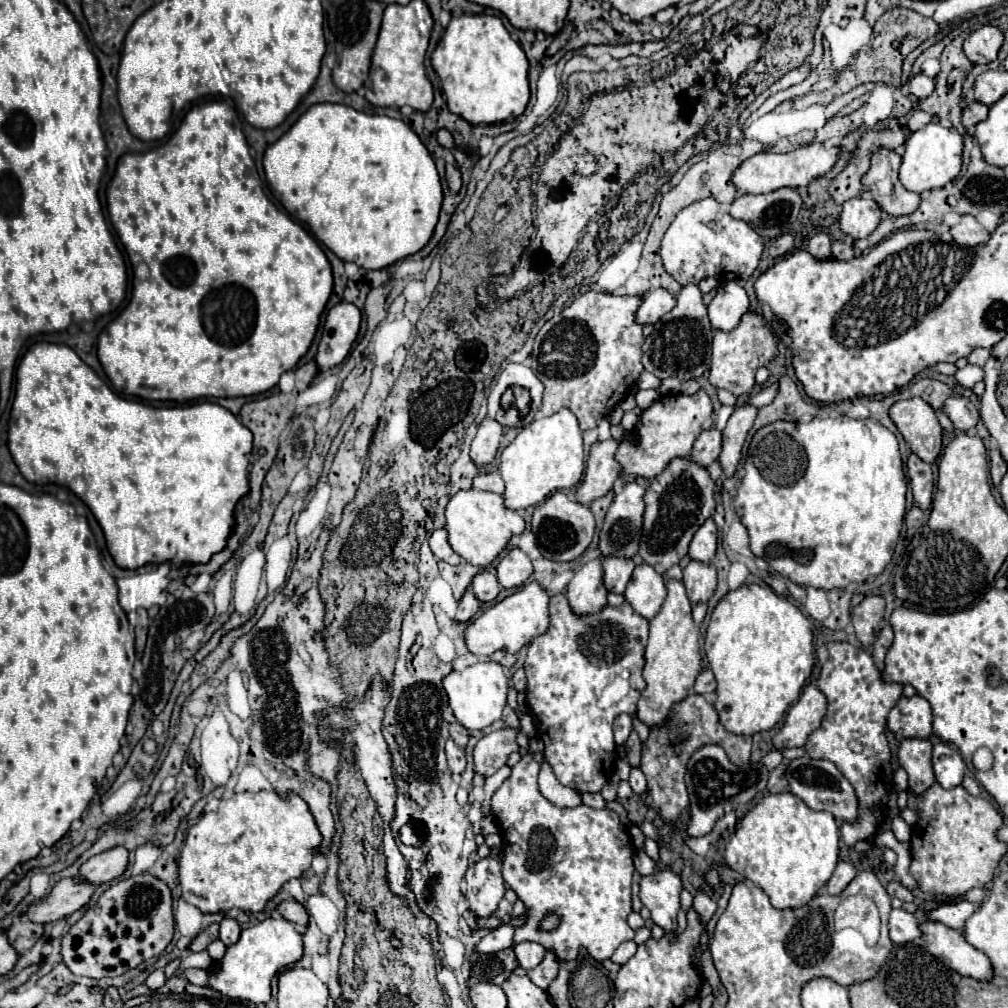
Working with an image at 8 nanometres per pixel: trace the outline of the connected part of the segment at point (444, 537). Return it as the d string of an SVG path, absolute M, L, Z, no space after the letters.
M434 530L430 536L430 550L438 560L444 560L448 564L460 564L460 556L450 548L448 544L448 534L446 530Z

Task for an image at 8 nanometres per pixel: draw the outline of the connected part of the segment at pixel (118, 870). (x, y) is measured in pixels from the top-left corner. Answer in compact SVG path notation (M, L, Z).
M116 846L112 850L106 850L98 856L92 856L90 860L86 860L80 866L80 878L84 878L86 882L100 886L106 882L112 882L114 878L122 876L122 872L126 870L128 864L128 850L122 846Z

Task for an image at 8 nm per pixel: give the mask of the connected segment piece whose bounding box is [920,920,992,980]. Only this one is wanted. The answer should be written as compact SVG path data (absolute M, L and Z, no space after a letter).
M924 920L920 924L920 930L922 946L932 956L940 958L948 968L976 980L992 978L992 964L988 956L970 946L960 930L948 928L942 922L934 920Z

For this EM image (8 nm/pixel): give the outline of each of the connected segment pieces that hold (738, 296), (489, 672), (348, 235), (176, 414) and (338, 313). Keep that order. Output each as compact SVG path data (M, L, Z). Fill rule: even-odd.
M738 280L724 282L714 300L708 304L708 318L718 330L732 330L738 326L742 314L748 312L748 294Z
M486 660L478 662L474 666L468 666L462 672L452 670L444 680L442 686L448 694L450 708L456 716L456 720L468 728L468 730L486 730L490 728L496 720L502 718L502 708L506 704L506 692L508 692L508 676L504 674L502 666Z
M330 102L314 104L294 122L294 126L282 138L278 138L272 146L266 148L262 164L264 164L264 172L266 172L266 180L270 184L270 190L272 190L274 198L280 200L280 204L286 208L286 212L290 216L298 218L300 222L304 222L312 230L312 234L320 240L320 243L322 242L326 248L332 250L340 260L354 262L366 270L388 268L390 264L394 264L410 254L416 254L420 248L426 246L426 242L430 240L434 226L438 222L438 214L440 214L440 206L443 202L443 190L440 186L440 176L436 172L436 164L434 164L430 152L426 150L426 146L414 134L414 130L398 118L364 114L364 112L358 112L358 110L344 106L344 104L330 104Z
M36 342L28 348L28 352L22 356L18 370L16 370L16 394L10 410L8 420L8 450L20 468L22 476L30 482L58 482L68 486L76 496L80 496L92 514L96 516L98 524L104 530L106 546L114 558L114 562L120 568L136 570L144 564L160 564L160 562L208 562L212 554L220 552L226 546L226 540L234 526L234 506L236 502L248 494L248 466L250 466L250 452L252 452L252 432L226 408L220 404L209 401L197 401L186 406L148 406L140 401L129 400L110 390L110 386L88 366L84 364L78 354L66 346L66 344L48 344L48 342Z
M338 302L328 310L314 358L319 369L334 368L344 362L357 339L360 320L360 310L350 302Z

